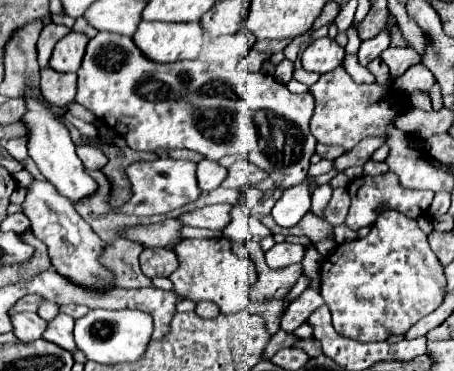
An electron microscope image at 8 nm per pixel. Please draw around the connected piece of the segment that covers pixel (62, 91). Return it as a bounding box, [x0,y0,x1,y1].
[41,69,77,107]

